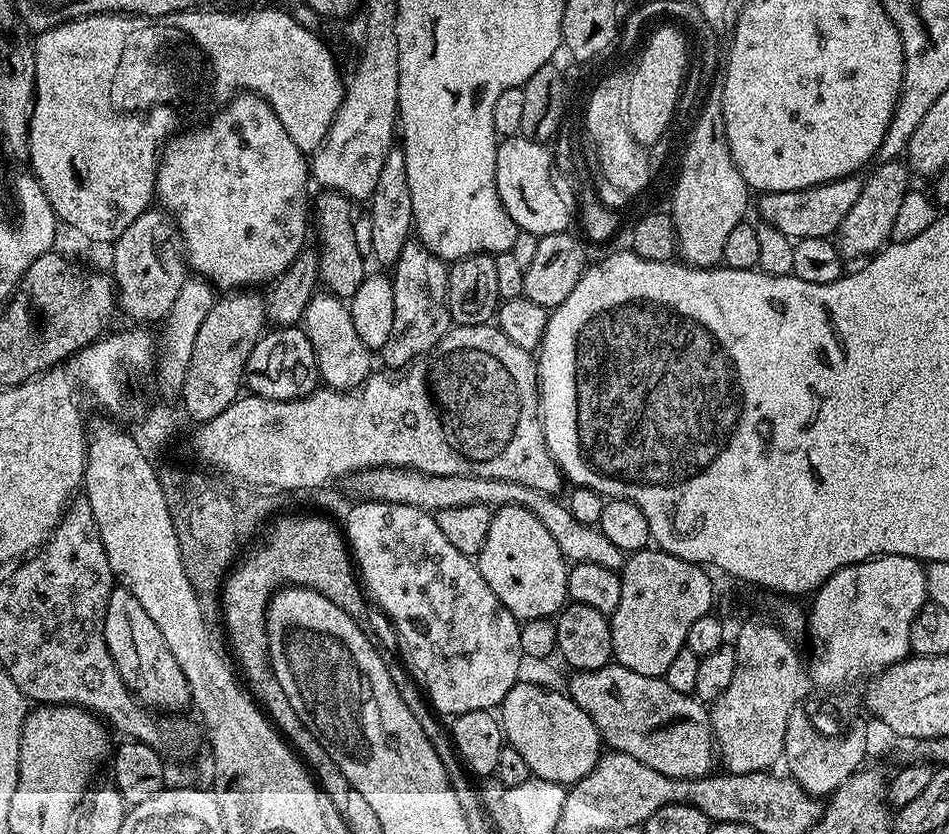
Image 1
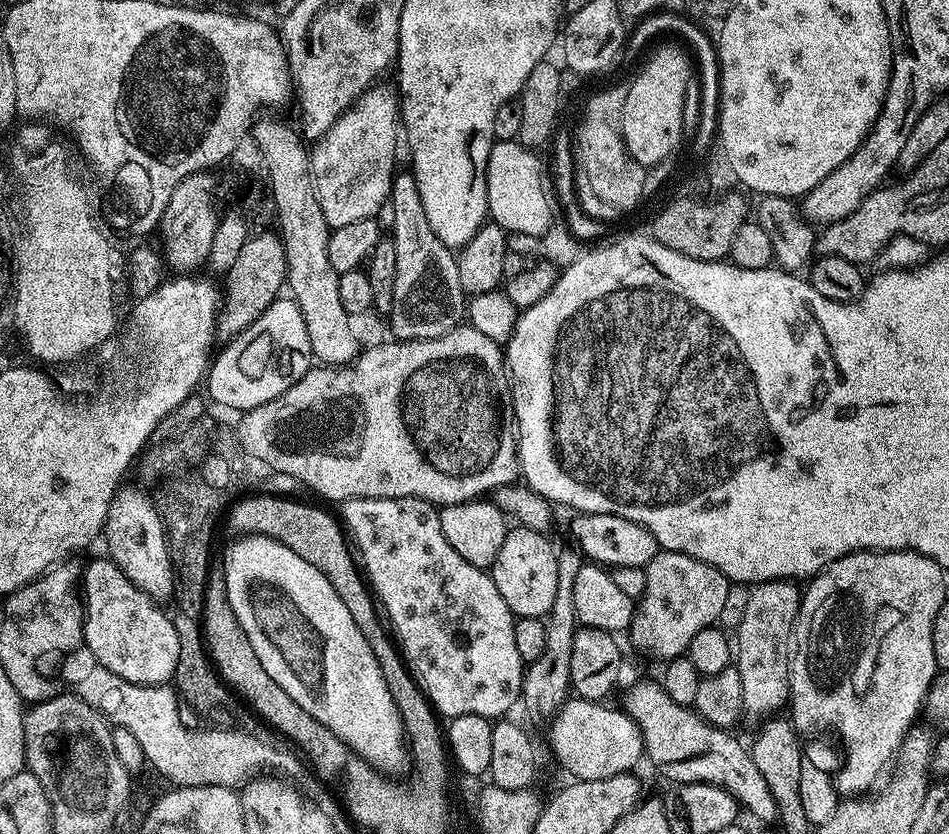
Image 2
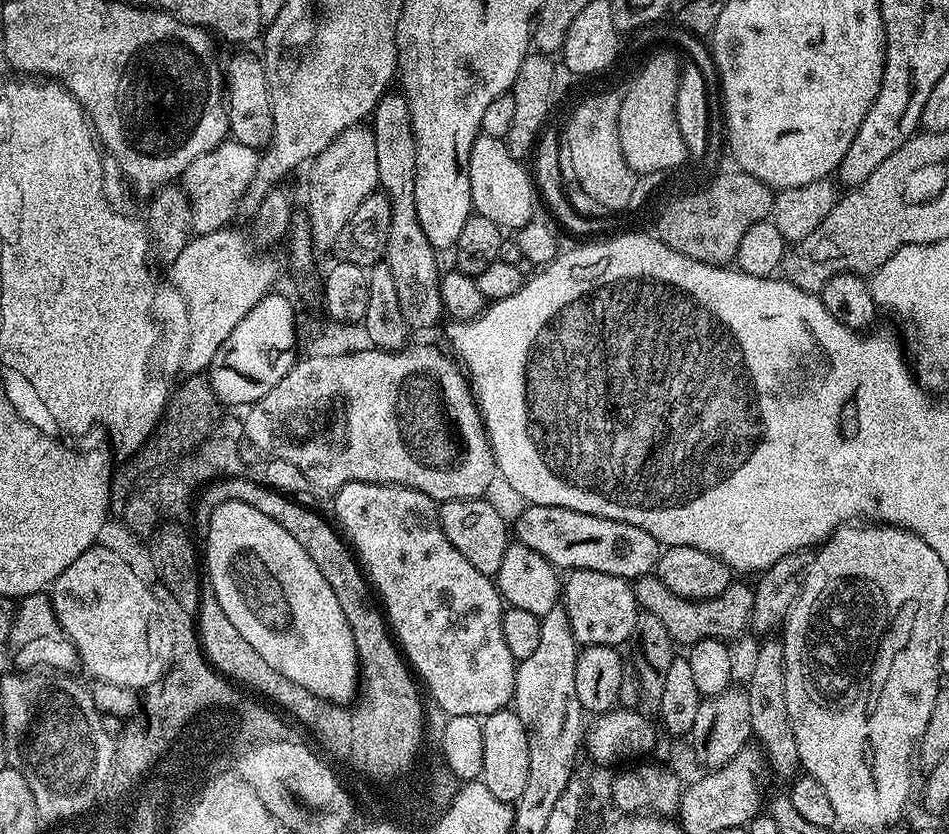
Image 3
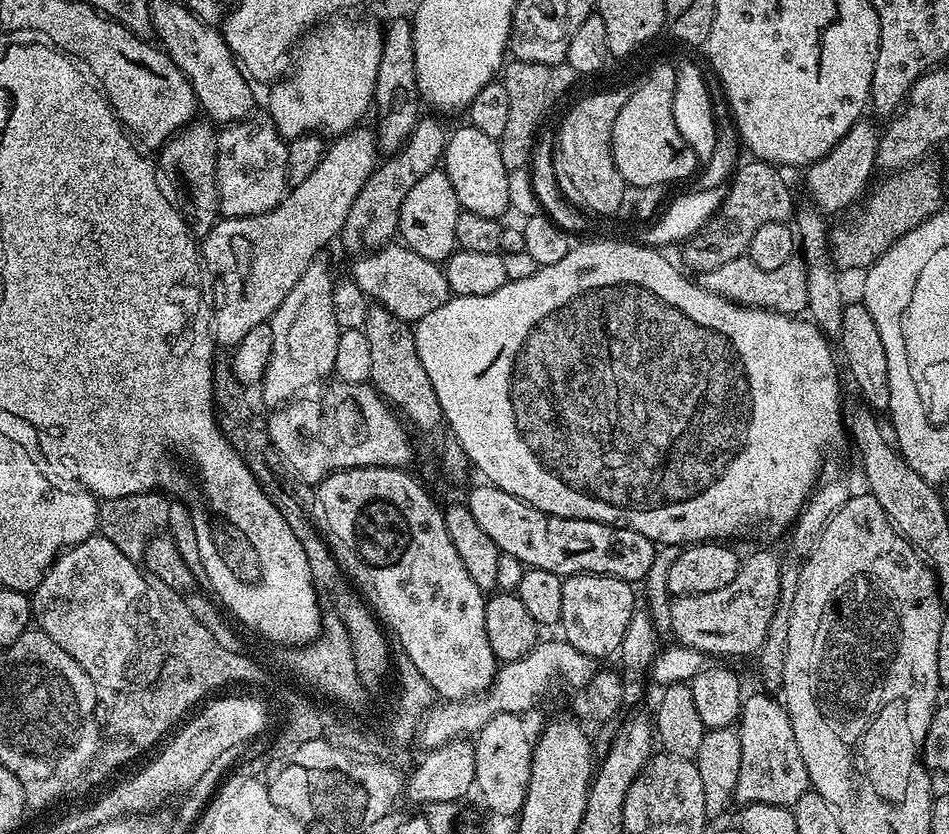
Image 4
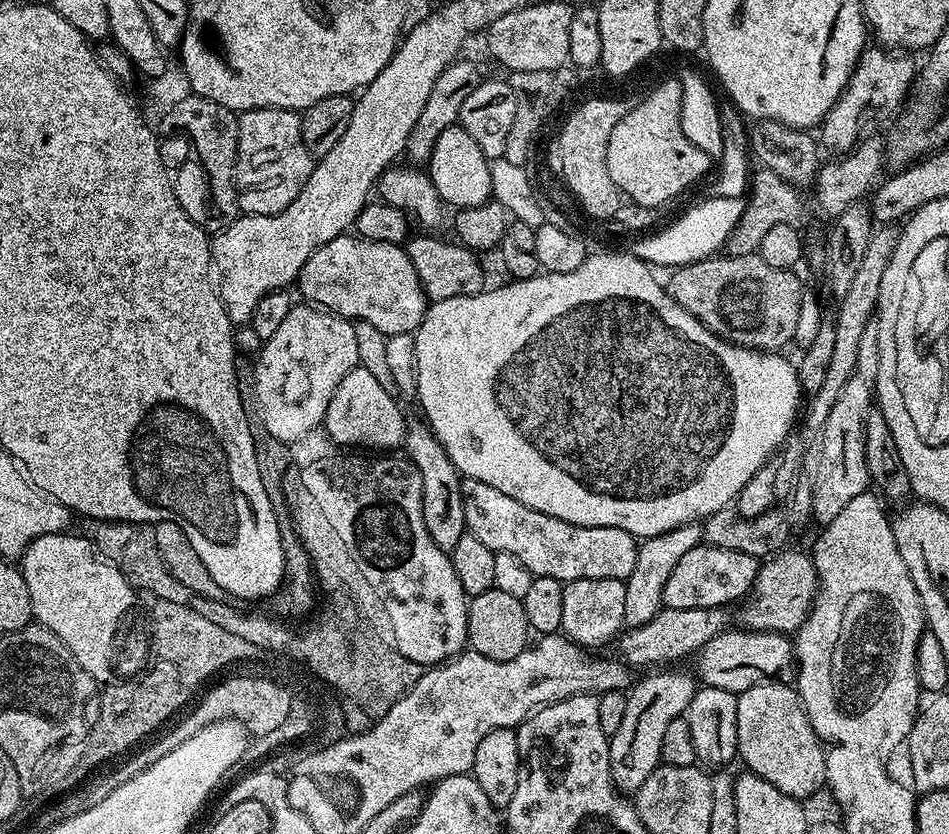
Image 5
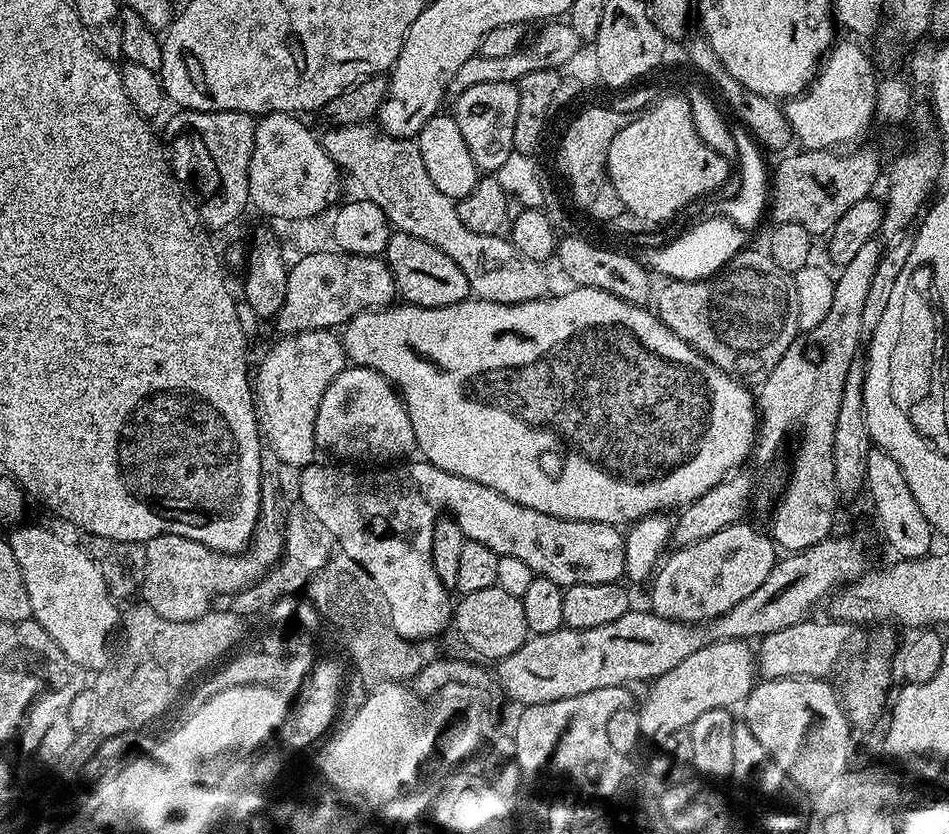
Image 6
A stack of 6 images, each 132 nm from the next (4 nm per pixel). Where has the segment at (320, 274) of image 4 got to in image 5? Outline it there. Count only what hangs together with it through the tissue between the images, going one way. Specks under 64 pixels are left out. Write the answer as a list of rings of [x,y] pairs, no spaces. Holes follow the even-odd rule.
[[[304,302],[292,307],[290,314],[286,314],[282,326],[278,326],[274,338],[263,341],[261,348],[264,349],[258,352],[261,361],[259,409],[262,410],[263,419],[267,421],[268,428],[271,428],[277,436],[283,436],[284,439],[304,435],[316,420],[324,424],[327,407],[330,406],[330,400],[334,397],[339,383],[360,363],[353,321],[325,311],[321,307],[309,306]]]

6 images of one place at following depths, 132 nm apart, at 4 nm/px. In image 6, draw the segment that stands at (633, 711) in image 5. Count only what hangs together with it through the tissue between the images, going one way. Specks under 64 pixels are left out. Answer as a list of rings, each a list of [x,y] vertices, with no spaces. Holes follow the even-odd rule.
[[[723,640],[722,642],[714,642],[712,646],[702,646],[702,650],[698,650],[695,654],[689,654],[679,666],[666,670],[666,674],[662,674],[647,685],[648,693],[644,696],[644,705],[639,705],[638,708],[644,736],[659,738],[674,730],[689,729],[701,714],[706,714],[706,710],[711,708],[731,709],[732,704],[739,705],[748,697],[752,685],[757,683],[757,680],[754,648],[749,641]]]

